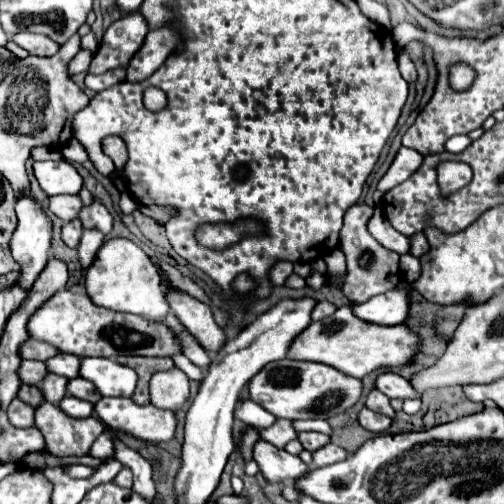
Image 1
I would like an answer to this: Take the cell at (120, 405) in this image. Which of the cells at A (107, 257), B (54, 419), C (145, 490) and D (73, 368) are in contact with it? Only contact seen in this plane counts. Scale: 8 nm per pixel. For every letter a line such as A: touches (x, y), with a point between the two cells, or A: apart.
A: apart
B: touches (100, 435)
C: touches (114, 447)
D: apart

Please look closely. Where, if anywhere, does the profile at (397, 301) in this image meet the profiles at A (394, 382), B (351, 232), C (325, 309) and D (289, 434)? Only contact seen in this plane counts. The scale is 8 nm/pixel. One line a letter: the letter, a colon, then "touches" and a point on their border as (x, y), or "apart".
A: apart
B: touches (373, 296)
C: apart
D: apart

